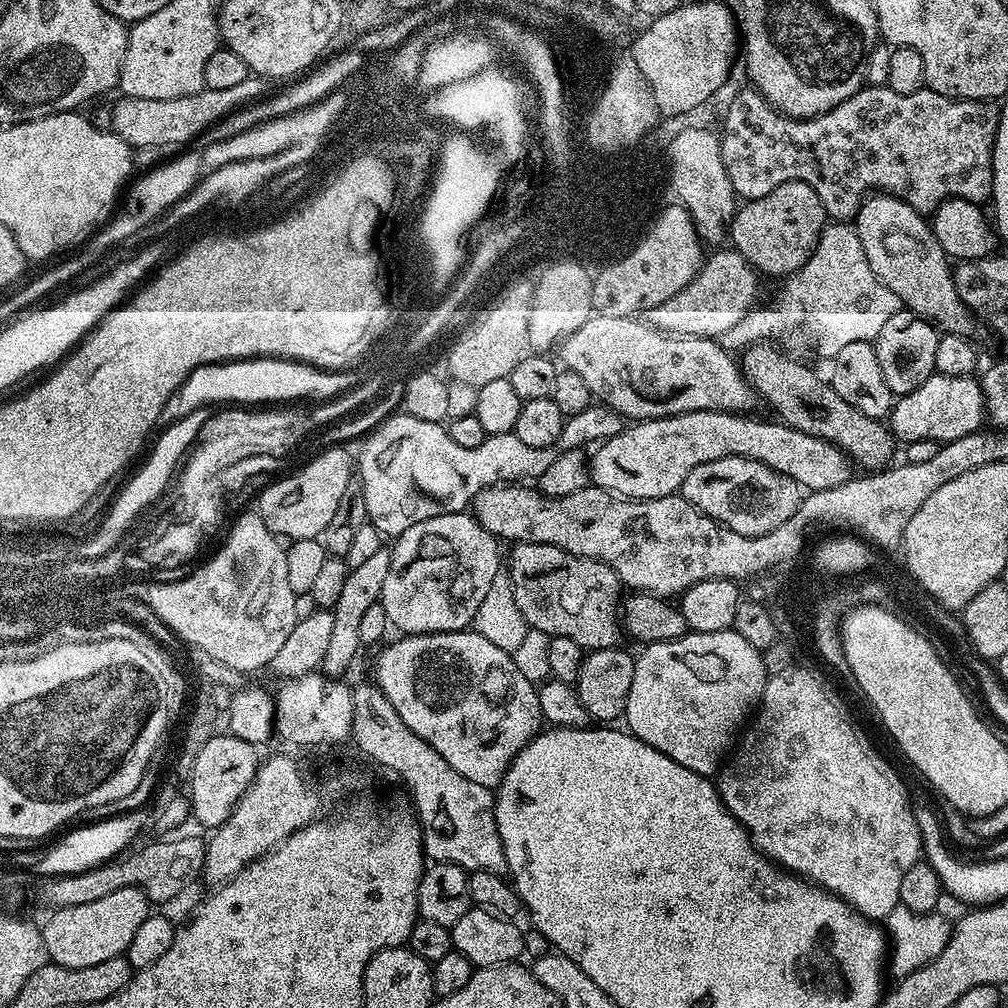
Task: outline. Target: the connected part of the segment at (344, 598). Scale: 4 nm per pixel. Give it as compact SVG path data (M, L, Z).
M381 546L371 558L366 562L361 562L359 566L347 569L347 576L342 587L342 594L338 597L338 602L330 611L334 618L334 627L330 634L330 643L326 649L326 658L322 665L323 675L329 678L340 678L344 671L352 664L352 659L356 656L356 651L362 648L358 638L361 619L370 610L370 606L380 603L382 585L386 583L386 573L390 570L390 558L392 549L388 546Z

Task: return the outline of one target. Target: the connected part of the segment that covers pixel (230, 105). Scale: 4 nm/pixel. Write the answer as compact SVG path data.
M249 74L242 82L237 82L235 86L229 86L223 90L210 90L204 88L198 94L190 94L186 98L162 98L161 100L143 100L142 98L134 98L133 96L124 96L112 108L112 124L110 124L111 131L115 132L117 136L121 136L133 150L140 150L140 148L164 148L167 144L184 144L180 146L188 146L193 142L199 141L200 135L204 133L210 126L214 126L222 118L226 118L230 113L235 112L237 108L243 108L246 104L259 101L265 95L264 92L265 81L255 74Z

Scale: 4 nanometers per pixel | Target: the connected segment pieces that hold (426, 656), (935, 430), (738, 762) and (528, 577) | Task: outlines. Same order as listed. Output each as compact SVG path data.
M471 630L431 632L430 634L418 634L417 636L404 634L396 639L400 640L394 641L393 644L385 643L379 649L381 652L380 657L376 660L374 683L380 687L382 694L386 694L386 698L390 700L390 706L394 706L394 710L398 710L398 718L402 718L402 722L406 722L406 726L410 726L410 730L414 730L414 734L418 734L418 738L422 738L422 742L426 742L434 750L438 750L438 754L442 754L442 758L446 758L446 762L450 762L450 766L454 766L454 770L458 770L458 774L462 774L462 778L470 778L470 782L478 782L478 786L486 786L493 790L499 788L502 778L506 774L506 770L514 762L514 758L542 731L537 685L535 683L532 685L528 681L527 674L516 665L517 657L513 653L492 645L489 640L482 638L482 634Z
M934 374L926 378L926 382L918 386L918 390L910 390L910 394L899 397L893 403L892 410L886 417L886 424L897 441L909 444L922 442L922 438L941 442L966 438L966 434L981 431L983 424L980 423L985 423L985 420L984 391L975 375Z
M794 666L782 674L769 676L764 687L764 696L760 700L758 711L751 724L743 733L744 741L742 736L718 773L718 791L730 814L734 814L736 821L748 831L752 843L759 852L768 857L773 864L813 884L819 884L828 892L833 892L851 908L855 908L860 915L867 916L869 920L883 921L890 914L890 910L894 910L894 906L900 903L902 878L910 870L910 866L919 864L922 860L919 828L913 812L914 804L908 801L908 792L904 789L899 774L888 765L887 758L872 745L871 738L848 717L847 710L828 693L827 686L808 668Z
M516 544L512 561L507 561L506 575L514 590L514 602L522 610L522 618L533 633L541 632L544 638L557 636L578 642L585 650L614 648L622 637L622 585L618 574L601 560L570 554L553 544Z

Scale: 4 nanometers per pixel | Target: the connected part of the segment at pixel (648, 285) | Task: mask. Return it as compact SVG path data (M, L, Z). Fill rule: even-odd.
M671 202L652 220L648 233L637 239L617 259L592 276L592 310L602 316L647 314L651 308L674 298L700 272L706 248L683 204Z

